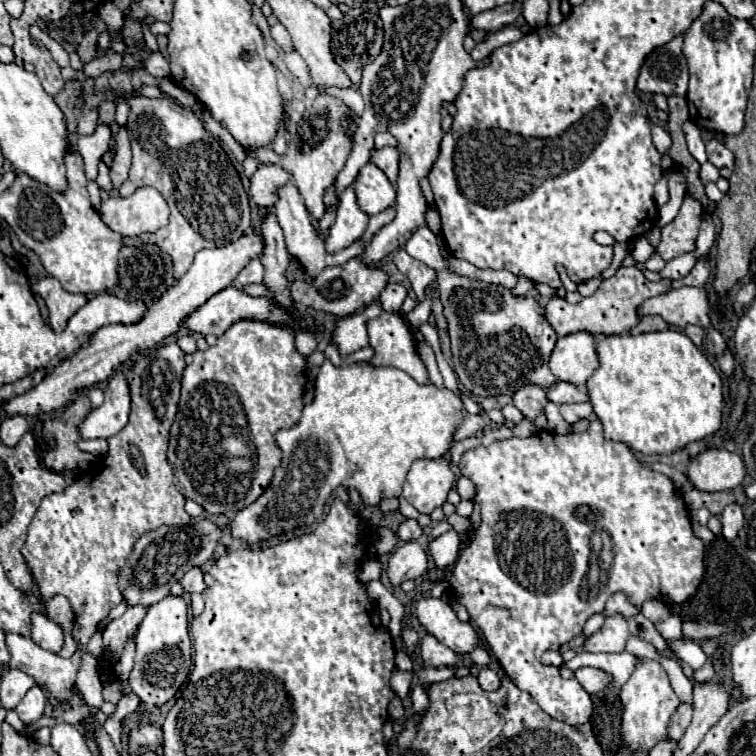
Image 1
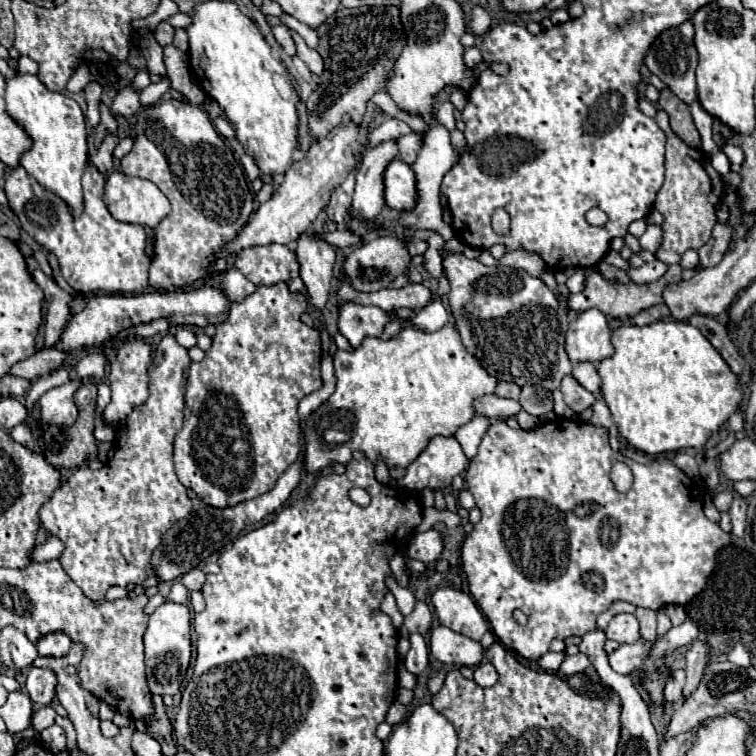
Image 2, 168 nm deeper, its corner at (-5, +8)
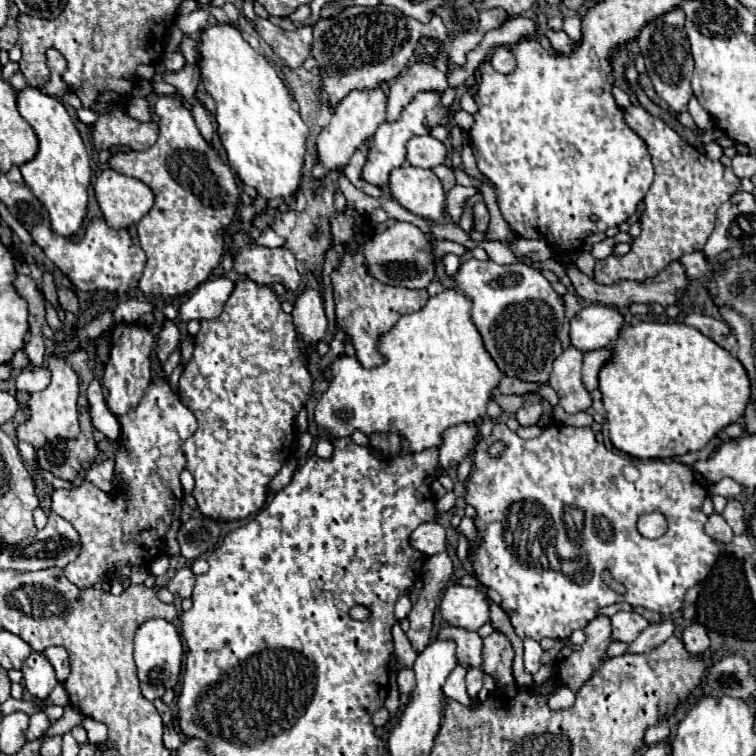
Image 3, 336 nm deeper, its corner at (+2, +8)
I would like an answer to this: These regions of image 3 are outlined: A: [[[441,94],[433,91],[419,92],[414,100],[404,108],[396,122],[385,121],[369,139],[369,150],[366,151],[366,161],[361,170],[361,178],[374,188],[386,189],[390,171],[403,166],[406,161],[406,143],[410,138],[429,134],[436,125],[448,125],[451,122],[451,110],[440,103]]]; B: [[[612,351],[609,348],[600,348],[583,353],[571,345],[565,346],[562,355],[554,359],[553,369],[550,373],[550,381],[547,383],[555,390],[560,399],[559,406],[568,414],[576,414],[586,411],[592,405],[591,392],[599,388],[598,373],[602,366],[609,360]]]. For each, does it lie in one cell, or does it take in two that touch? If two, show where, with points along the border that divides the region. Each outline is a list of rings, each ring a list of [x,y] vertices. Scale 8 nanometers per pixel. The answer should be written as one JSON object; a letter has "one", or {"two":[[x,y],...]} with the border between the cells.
{"A":"one","B":{"two":[[583,353],[580,379],[583,386],[590,393]]}}

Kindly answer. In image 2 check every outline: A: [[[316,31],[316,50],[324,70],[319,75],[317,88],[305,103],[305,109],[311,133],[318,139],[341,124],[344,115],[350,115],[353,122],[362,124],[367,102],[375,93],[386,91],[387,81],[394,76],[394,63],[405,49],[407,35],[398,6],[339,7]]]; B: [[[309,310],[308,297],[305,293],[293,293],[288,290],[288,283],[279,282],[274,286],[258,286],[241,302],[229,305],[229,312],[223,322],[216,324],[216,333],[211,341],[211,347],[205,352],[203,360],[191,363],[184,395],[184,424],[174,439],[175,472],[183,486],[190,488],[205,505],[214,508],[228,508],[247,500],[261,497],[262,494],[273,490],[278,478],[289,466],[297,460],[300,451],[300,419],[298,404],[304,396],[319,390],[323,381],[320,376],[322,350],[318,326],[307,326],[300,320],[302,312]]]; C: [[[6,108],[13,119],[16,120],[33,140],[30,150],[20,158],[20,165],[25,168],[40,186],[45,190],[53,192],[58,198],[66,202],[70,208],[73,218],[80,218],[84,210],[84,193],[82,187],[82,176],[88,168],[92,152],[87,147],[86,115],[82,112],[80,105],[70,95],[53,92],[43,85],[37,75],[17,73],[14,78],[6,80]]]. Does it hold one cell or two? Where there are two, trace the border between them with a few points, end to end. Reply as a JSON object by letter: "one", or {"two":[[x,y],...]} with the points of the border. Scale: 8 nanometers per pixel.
{"A":"one","B":"one","C":"one"}

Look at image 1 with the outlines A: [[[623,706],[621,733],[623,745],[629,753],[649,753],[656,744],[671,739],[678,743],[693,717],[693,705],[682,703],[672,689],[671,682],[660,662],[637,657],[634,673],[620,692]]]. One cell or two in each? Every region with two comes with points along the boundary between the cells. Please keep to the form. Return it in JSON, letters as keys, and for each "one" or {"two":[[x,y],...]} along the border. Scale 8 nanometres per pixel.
{"A":{"two":[[682,703],[670,718],[667,727],[669,738]]}}

